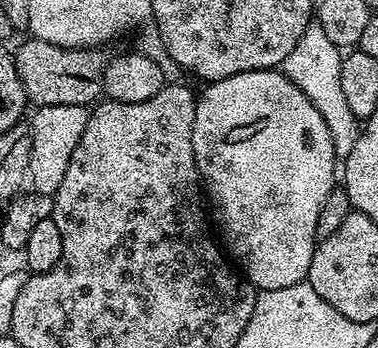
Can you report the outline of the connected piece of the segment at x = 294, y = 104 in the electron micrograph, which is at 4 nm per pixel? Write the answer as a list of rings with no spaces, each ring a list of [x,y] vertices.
[[[278,68],[240,72],[236,76],[228,76],[219,82],[209,83],[205,89],[203,94],[197,95],[194,103],[196,116],[192,124],[192,152],[196,156],[198,175],[202,177],[209,205],[212,210],[214,205],[214,210],[218,213],[218,222],[222,225],[221,241],[229,257],[236,263],[237,269],[241,271],[246,281],[254,285],[255,291],[258,292],[272,288],[288,288],[297,282],[307,281],[316,245],[316,220],[320,220],[320,208],[324,200],[328,200],[328,196],[336,189],[334,141],[328,132],[328,124],[324,124],[324,116],[316,112],[316,104],[312,104],[312,100],[308,100],[308,96],[304,96],[304,92],[300,92],[300,88],[296,88],[296,84],[292,84],[292,80],[288,80]]]

